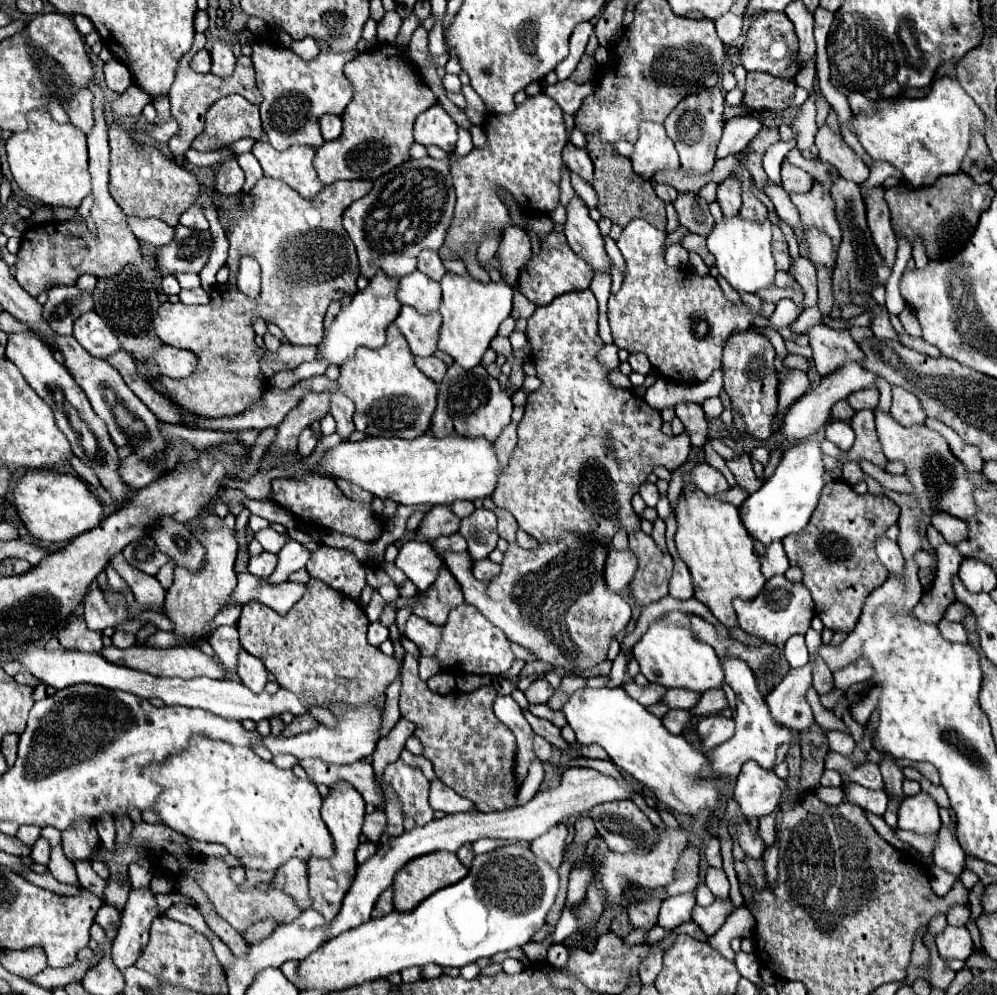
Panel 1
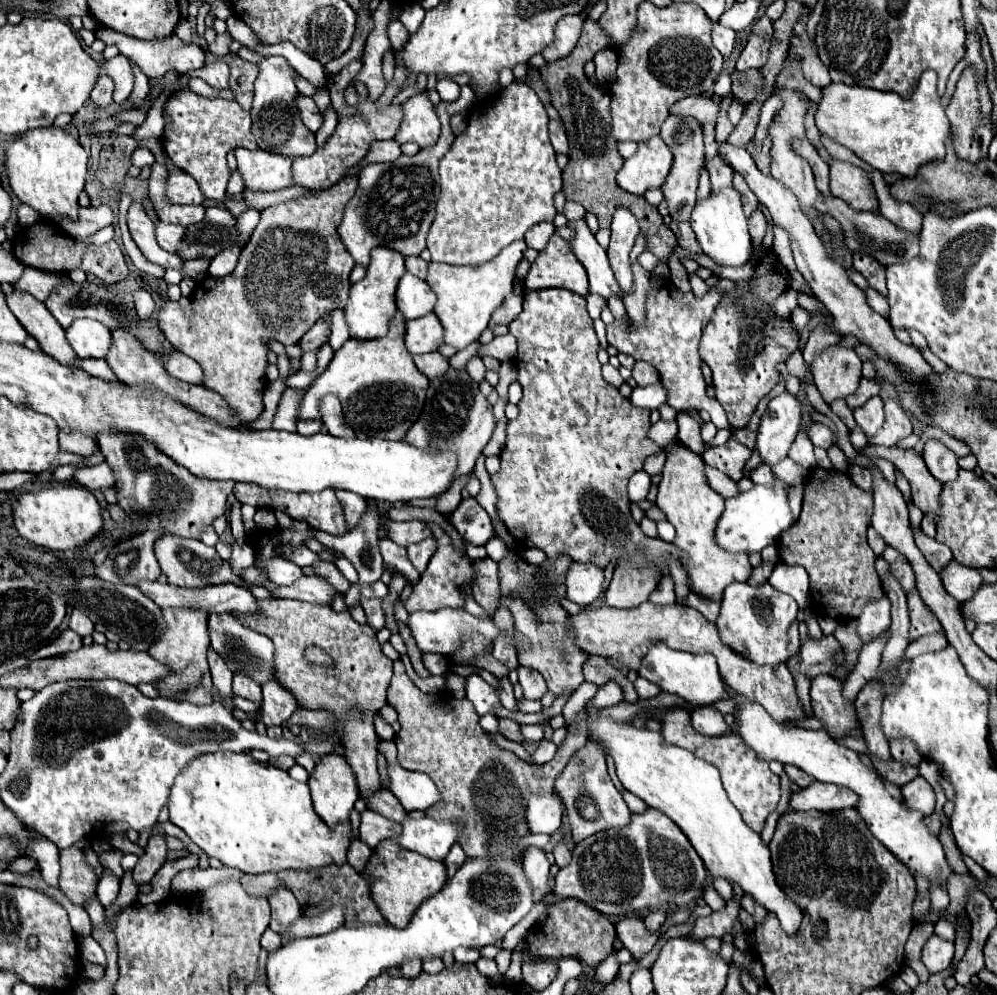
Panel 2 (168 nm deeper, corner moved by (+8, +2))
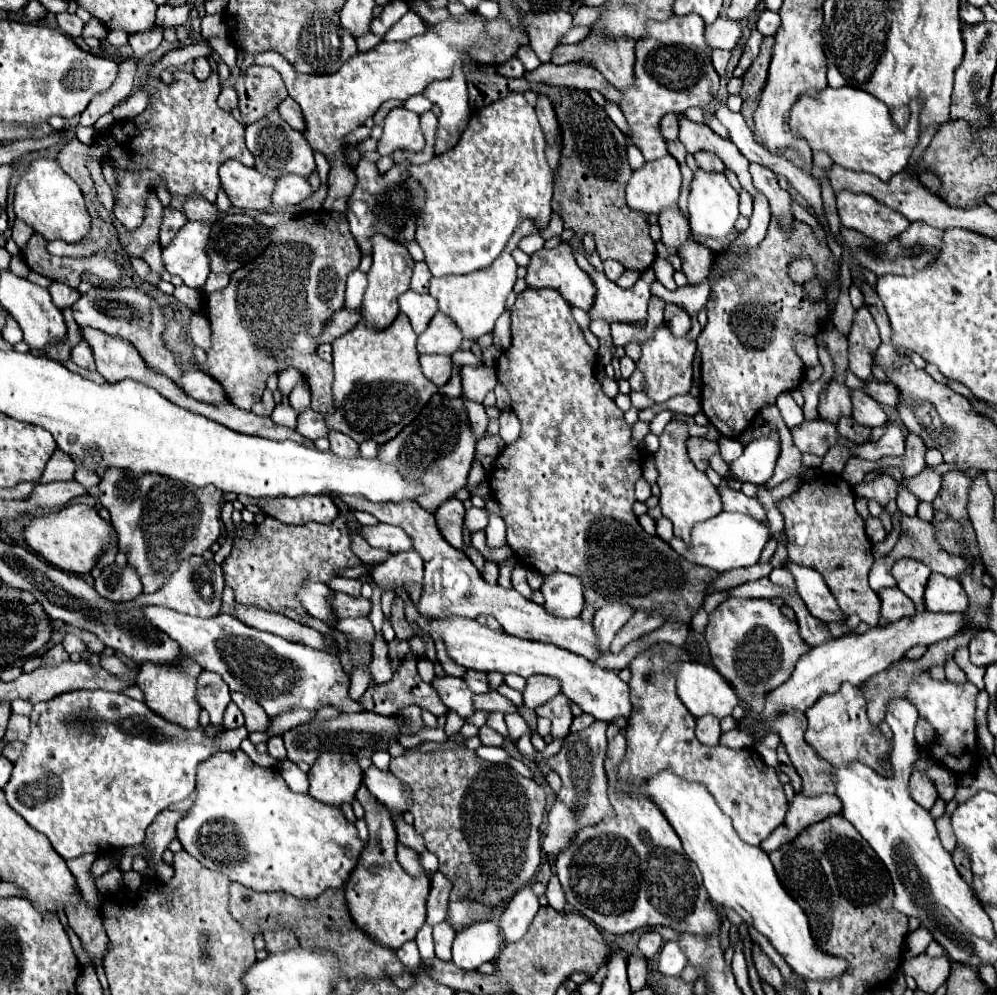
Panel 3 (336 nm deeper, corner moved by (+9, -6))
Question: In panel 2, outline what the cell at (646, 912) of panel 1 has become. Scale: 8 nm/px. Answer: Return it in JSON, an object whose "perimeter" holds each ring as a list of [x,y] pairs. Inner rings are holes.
{"perimeter":[[[621,917],[615,929],[621,943],[633,953],[633,959],[641,959],[643,955],[647,955],[661,937],[661,931],[659,933],[649,931],[641,917]]]}

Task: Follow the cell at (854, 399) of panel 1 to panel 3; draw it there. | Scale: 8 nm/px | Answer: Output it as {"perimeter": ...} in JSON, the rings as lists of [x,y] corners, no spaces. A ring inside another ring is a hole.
{"perimeter":[[[868,381],[866,387],[864,387],[864,391],[866,391],[872,399],[876,399],[878,403],[882,403],[882,405],[890,405],[890,407],[896,407],[896,399],[898,399],[898,395],[896,395],[896,387],[892,387],[892,383]]]}

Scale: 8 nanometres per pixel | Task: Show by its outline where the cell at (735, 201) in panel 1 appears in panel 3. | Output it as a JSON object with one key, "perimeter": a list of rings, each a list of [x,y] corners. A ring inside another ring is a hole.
{"perimeter":[[[698,151],[696,155],[694,155],[694,159],[696,159],[696,163],[698,163],[698,167],[700,169],[704,169],[704,171],[724,171],[726,167],[724,167],[724,163],[720,161],[720,157],[718,155],[714,155],[714,153],[706,153],[706,151]]]}

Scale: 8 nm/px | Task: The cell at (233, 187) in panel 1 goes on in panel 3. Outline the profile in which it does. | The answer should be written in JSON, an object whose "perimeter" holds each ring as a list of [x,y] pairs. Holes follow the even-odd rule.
{"perimeter":[[[174,71],[172,73],[174,81],[166,85],[164,81],[152,81],[148,85],[150,89],[150,103],[148,107],[136,115],[136,119],[124,121],[124,125],[112,125],[112,129],[100,133],[92,145],[80,143],[76,137],[72,137],[62,151],[58,153],[56,161],[58,165],[80,185],[84,195],[92,193],[92,177],[86,167],[88,159],[96,161],[110,161],[116,173],[116,199],[114,199],[114,217],[126,227],[126,229],[136,229],[140,227],[144,219],[144,209],[146,209],[146,197],[150,191],[154,191],[158,185],[164,185],[170,195],[182,195],[182,197],[204,197],[206,201],[214,203],[216,193],[220,189],[220,179],[218,179],[218,169],[224,161],[228,159],[238,159],[246,167],[254,167],[254,155],[246,149],[244,143],[244,125],[240,125],[232,113],[222,111],[216,103],[216,95],[220,93],[219,75],[212,71],[210,79],[198,81],[192,73],[186,71]]]}

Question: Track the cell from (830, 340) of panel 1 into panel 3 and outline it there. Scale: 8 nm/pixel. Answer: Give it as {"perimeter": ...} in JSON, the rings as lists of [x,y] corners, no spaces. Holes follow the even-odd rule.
{"perimeter":[[[832,379],[826,385],[826,389],[820,393],[818,413],[820,413],[820,419],[832,421],[832,423],[838,423],[838,419],[844,415],[852,417],[852,401],[848,399],[848,387]]]}

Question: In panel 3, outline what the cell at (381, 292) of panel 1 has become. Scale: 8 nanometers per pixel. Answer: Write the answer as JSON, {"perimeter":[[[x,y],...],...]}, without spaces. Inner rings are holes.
{"perimeter":[[[384,235],[372,237],[372,267],[368,271],[368,287],[362,301],[362,319],[374,327],[388,327],[398,315],[398,295],[410,289],[410,277],[414,259],[410,257],[408,249],[402,243],[392,243],[392,239],[384,239]]]}

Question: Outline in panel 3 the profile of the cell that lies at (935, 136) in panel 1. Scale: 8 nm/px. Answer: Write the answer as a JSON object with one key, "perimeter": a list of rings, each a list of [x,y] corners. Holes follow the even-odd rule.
{"perimeter":[[[826,87],[816,95],[800,95],[790,111],[790,127],[796,137],[806,139],[812,151],[824,151],[840,167],[872,173],[882,181],[904,171],[918,143],[918,101],[910,103],[910,121],[904,131],[896,129],[888,107],[874,95],[854,87]]]}

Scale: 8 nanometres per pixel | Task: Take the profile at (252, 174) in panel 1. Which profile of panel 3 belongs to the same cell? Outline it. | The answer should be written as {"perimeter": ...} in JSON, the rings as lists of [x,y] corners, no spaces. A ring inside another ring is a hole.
{"perimeter":[[[188,221],[178,231],[174,241],[162,249],[166,271],[170,275],[182,277],[184,285],[192,289],[202,289],[210,273],[208,235],[210,235],[208,223]]]}

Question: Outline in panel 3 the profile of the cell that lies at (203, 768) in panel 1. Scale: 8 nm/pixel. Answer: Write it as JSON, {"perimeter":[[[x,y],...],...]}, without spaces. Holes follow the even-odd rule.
{"perimeter":[[[244,751],[212,755],[200,763],[196,783],[198,797],[176,827],[178,839],[204,867],[228,875],[230,881],[238,881],[254,891],[282,891],[298,899],[316,899],[324,889],[340,889],[358,865],[364,841],[342,809],[290,791],[278,769],[256,765]]]}

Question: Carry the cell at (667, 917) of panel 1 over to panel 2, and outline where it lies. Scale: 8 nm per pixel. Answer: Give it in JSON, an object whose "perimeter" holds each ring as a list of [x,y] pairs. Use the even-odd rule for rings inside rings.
{"perimeter":[[[651,911],[647,917],[645,917],[645,925],[651,929],[651,931],[659,931],[661,925],[665,923],[665,911]]]}

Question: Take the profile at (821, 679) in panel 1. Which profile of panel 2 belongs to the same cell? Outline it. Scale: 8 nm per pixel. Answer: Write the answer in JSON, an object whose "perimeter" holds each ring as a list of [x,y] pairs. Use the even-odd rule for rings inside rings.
{"perimeter":[[[819,675],[819,677],[811,679],[811,703],[813,703],[815,717],[825,725],[825,729],[827,729],[827,733],[831,737],[847,735],[851,729],[859,727],[859,721],[857,721],[857,715],[855,715],[855,707],[853,707],[853,703],[845,703],[843,701],[841,683],[833,675]]]}

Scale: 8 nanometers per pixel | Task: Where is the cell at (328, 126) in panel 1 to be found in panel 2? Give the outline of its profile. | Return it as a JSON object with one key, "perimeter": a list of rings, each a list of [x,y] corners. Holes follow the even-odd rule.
{"perimeter":[[[299,95],[297,97],[297,105],[299,105],[299,111],[301,111],[301,119],[303,123],[307,125],[309,131],[317,133],[319,127],[323,125],[323,115],[319,111],[319,107],[315,105],[313,97],[305,97],[305,95]]]}

